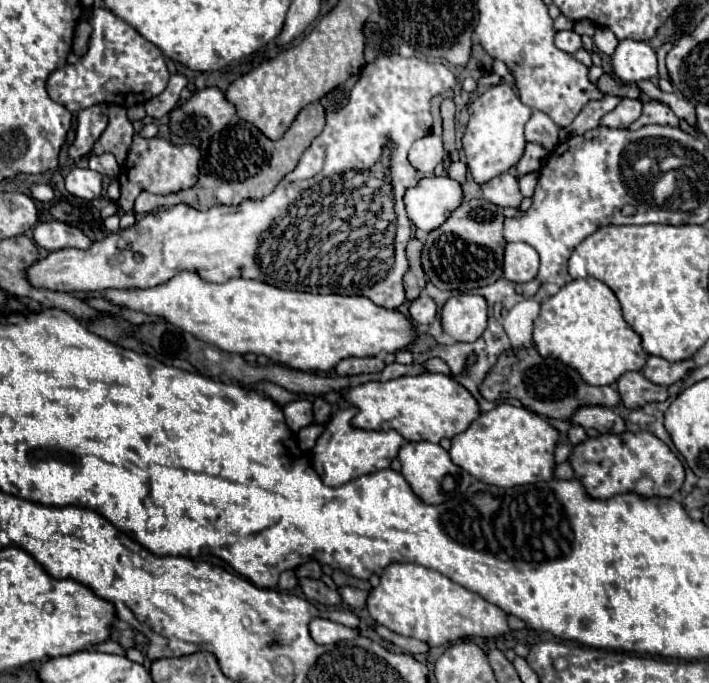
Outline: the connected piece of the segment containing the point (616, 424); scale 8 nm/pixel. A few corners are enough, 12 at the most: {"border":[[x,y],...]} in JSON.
{"border":[[579,408],[571,422],[601,434],[627,432],[615,410]]}

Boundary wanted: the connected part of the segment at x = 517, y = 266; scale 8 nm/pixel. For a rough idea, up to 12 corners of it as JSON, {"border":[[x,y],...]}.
{"border":[[523,242],[505,246],[505,278],[537,278],[539,254]]}

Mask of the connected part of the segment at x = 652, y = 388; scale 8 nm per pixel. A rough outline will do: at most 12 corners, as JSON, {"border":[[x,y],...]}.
{"border":[[625,372],[617,390],[625,408],[669,398],[641,372]]}

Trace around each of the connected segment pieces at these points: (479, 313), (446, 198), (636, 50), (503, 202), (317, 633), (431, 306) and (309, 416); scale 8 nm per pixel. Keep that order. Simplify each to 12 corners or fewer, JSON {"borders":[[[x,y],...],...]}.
{"borders":[[[459,294],[441,312],[443,330],[475,342],[487,328],[487,300]],[[449,176],[423,178],[405,192],[407,214],[439,228],[463,188]],[[621,40],[613,74],[621,82],[657,76],[647,42]],[[501,174],[481,186],[495,206],[523,202],[519,180]],[[315,618],[309,630],[317,644],[359,636],[357,628]],[[425,292],[411,302],[417,324],[433,324],[437,304]],[[293,400],[283,406],[293,432],[313,424],[313,404]]]}

